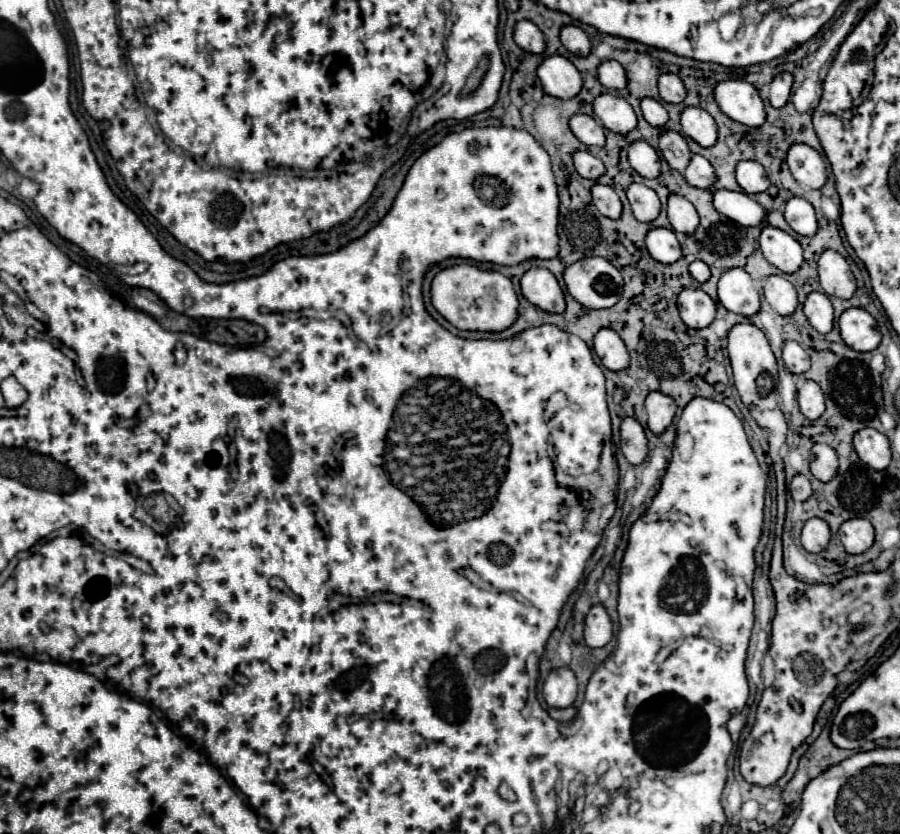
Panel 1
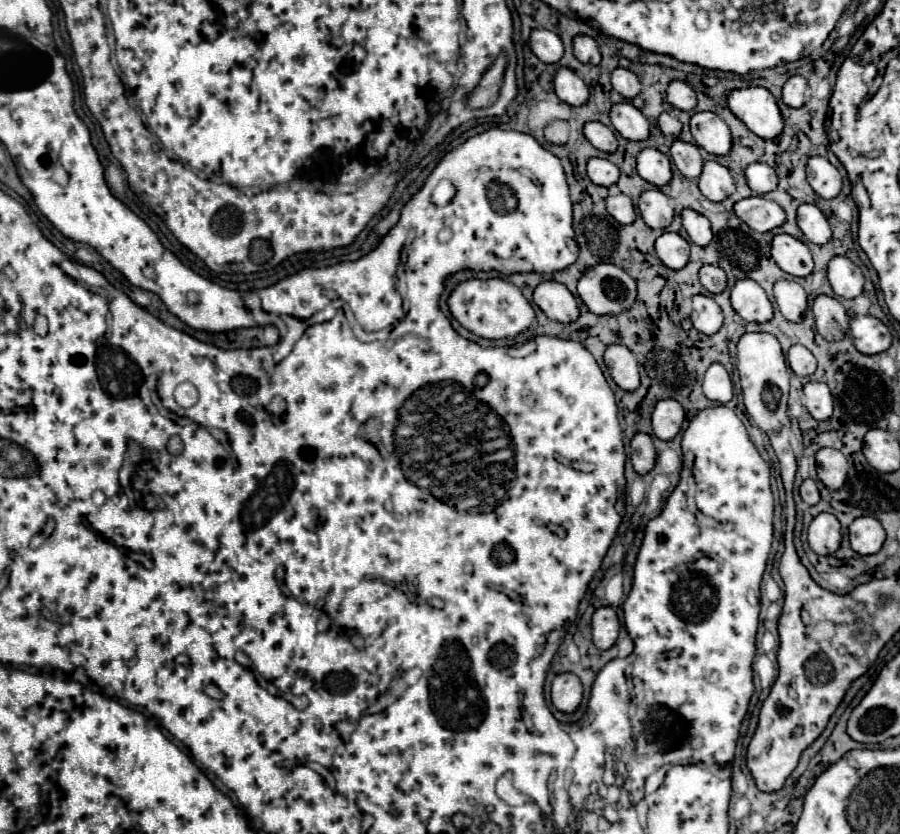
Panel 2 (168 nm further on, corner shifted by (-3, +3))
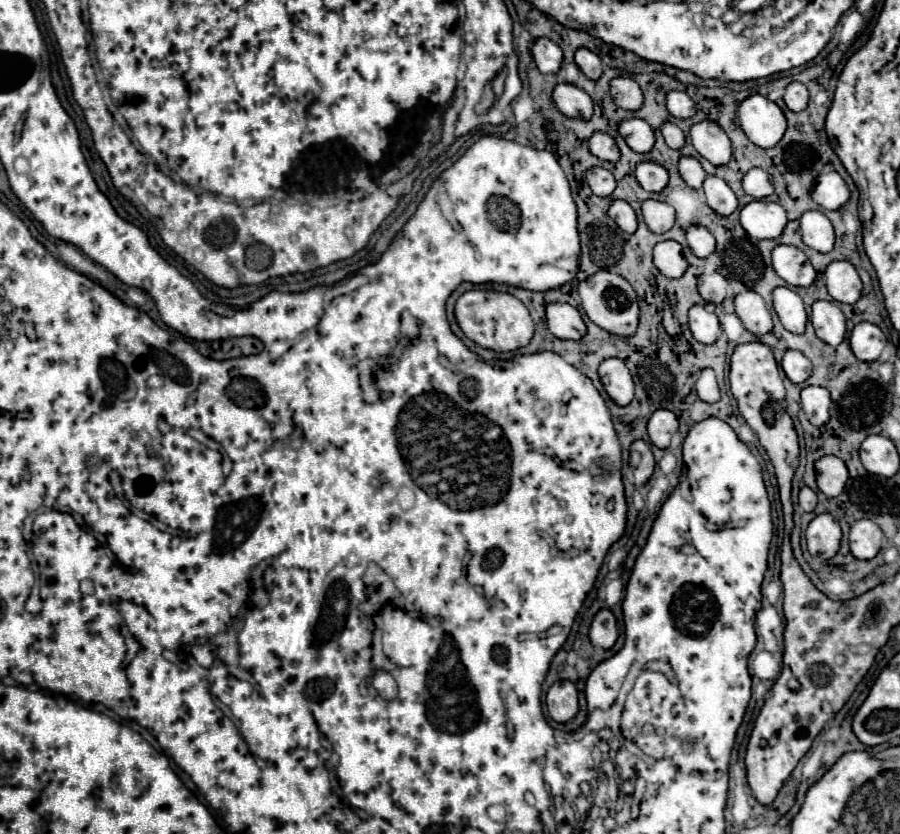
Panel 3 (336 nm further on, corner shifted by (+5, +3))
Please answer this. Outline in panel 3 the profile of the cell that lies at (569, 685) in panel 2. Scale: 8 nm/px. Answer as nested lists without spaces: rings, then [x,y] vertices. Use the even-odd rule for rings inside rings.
[[[557,681],[547,691],[547,709],[557,723],[567,723],[579,711],[577,687],[571,681]]]

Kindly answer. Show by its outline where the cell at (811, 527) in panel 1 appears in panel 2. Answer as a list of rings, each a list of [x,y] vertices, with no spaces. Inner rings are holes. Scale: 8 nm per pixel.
[[[819,513],[807,531],[809,547],[817,555],[831,555],[839,549],[841,543],[841,525],[835,515],[831,513]]]

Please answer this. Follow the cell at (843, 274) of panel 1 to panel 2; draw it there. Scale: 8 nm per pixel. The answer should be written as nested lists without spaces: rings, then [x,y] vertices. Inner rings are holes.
[[[841,255],[833,257],[827,267],[827,277],[835,295],[843,299],[855,299],[863,291],[863,283],[865,283],[863,273],[847,257],[841,257]]]

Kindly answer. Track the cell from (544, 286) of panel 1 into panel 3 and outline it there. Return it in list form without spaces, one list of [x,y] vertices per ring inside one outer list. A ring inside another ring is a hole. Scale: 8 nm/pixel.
[[[567,303],[547,305],[547,325],[549,331],[563,341],[579,341],[587,333],[587,325],[581,313]]]

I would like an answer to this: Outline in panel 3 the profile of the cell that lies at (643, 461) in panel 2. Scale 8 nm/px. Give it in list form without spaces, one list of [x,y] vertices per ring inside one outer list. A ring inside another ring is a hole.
[[[635,441],[631,445],[631,459],[629,465],[633,469],[633,477],[635,477],[635,487],[641,487],[649,481],[649,477],[653,475],[655,469],[655,459],[651,453],[651,447],[645,441]]]

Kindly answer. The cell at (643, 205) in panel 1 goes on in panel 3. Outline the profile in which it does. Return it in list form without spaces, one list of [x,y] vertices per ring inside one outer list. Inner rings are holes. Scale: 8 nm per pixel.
[[[649,199],[649,201],[643,203],[641,211],[643,211],[647,227],[657,235],[667,233],[675,223],[675,209],[671,205],[667,205],[667,203]]]

